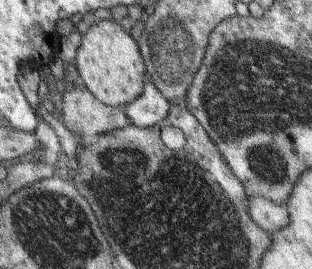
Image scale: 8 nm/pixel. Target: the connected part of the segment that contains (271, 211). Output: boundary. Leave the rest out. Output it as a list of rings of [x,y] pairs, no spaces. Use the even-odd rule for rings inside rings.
[[[251,196],[249,199],[250,220],[259,226],[259,229],[267,229],[267,233],[279,231],[287,225],[287,213],[285,207],[273,205],[271,199]]]

